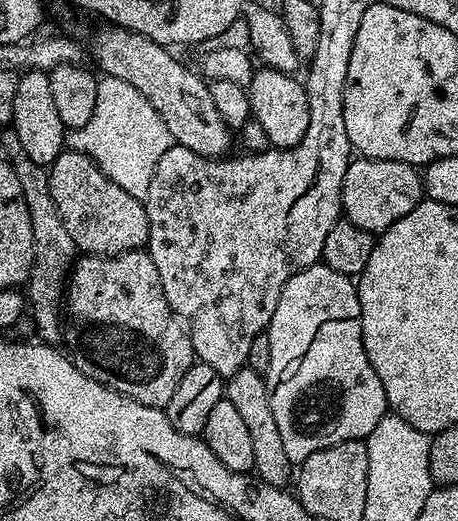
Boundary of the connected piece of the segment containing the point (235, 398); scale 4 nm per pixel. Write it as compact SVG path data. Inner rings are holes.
M251 368L240 369L234 377L225 381L224 400L231 402L239 411L247 431L251 434L255 463L252 472L263 483L276 489L285 489L290 484L295 473L295 462L287 459L287 451L283 447L283 439L279 436L279 427L275 424L275 414L271 412L269 386L265 384L264 376Z

